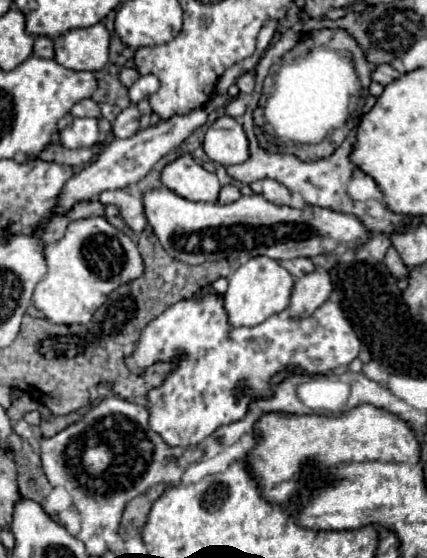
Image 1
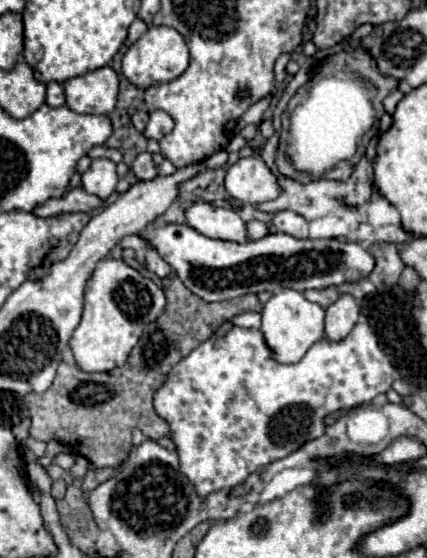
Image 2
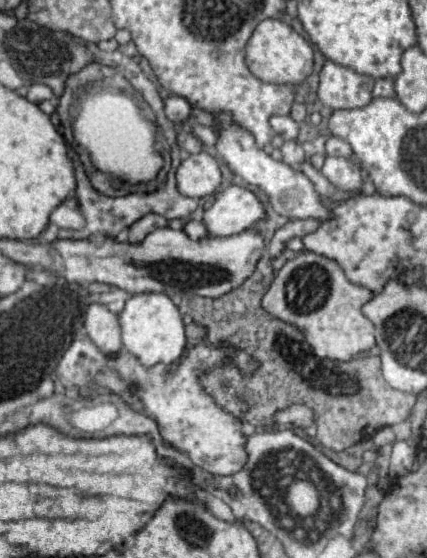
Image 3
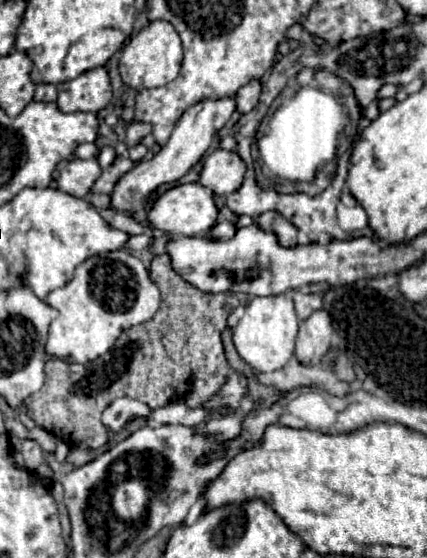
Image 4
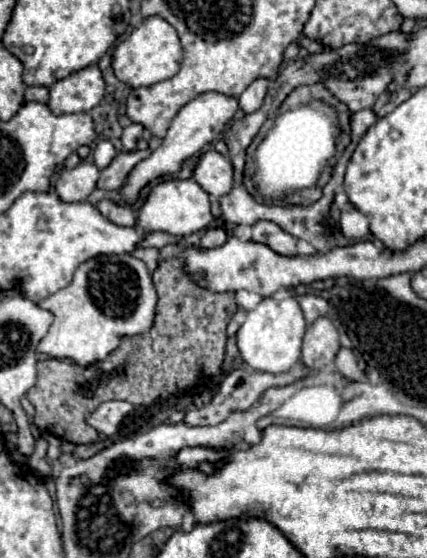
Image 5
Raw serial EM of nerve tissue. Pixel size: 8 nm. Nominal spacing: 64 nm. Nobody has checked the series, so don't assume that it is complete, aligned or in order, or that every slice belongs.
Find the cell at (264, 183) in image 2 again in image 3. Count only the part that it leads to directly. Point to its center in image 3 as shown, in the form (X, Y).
(198, 176)

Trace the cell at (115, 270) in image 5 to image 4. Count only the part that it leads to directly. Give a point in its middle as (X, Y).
(112, 293)

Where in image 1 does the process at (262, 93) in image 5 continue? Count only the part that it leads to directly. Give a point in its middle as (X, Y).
(246, 83)

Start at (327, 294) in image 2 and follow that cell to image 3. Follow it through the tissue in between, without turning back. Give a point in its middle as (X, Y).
(115, 301)

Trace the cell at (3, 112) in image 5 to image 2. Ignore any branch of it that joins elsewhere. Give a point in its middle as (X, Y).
(18, 92)

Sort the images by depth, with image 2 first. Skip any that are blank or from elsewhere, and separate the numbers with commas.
2, 1, 3, 4, 5

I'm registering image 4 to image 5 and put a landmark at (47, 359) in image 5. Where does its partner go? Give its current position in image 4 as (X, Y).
(51, 362)

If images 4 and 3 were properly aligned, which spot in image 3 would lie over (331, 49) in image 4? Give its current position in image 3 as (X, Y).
(93, 52)

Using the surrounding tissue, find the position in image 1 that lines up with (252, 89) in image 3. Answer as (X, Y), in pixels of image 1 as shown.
(172, 56)

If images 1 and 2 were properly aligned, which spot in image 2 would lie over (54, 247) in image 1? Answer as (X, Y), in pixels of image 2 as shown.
(83, 293)

